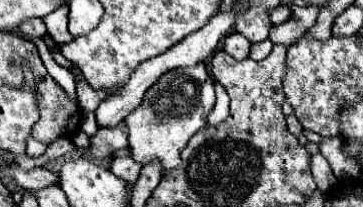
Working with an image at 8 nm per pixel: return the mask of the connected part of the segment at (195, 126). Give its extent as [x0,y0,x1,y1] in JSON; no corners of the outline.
[125,62,215,174]

